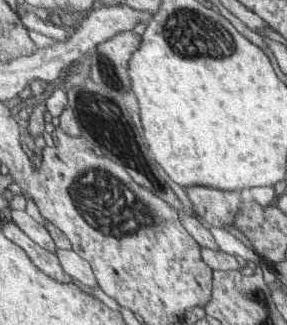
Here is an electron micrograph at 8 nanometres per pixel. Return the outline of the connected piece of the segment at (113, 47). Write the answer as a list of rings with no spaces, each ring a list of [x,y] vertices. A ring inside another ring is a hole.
[[[126,30],[116,34],[111,40],[101,43],[97,53],[100,56],[101,67],[116,72],[116,77],[122,83],[122,89],[132,89],[132,75],[130,75],[130,60],[134,58],[136,50],[142,46],[143,35],[134,30]]]

